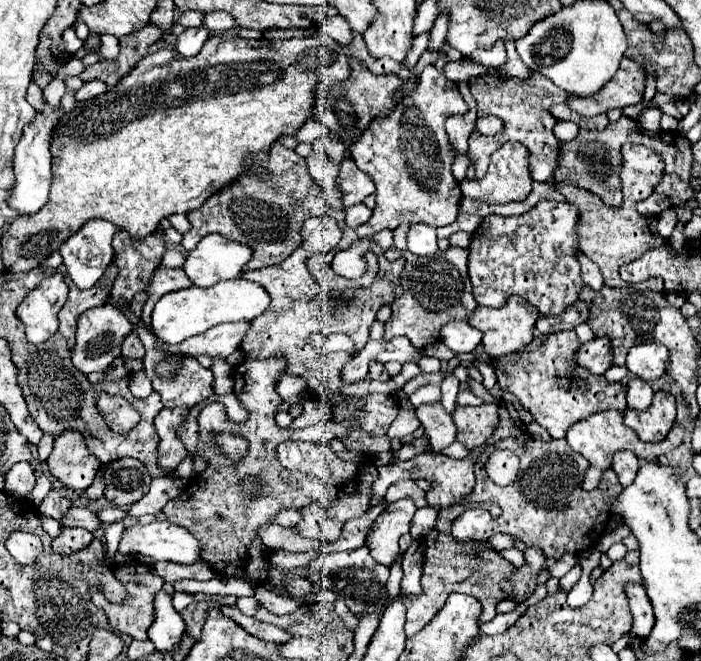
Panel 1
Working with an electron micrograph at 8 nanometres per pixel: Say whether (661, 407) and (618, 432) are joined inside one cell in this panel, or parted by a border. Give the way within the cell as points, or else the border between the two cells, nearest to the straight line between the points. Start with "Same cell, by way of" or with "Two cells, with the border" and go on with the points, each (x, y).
Two cells, with the border (622, 414), (624, 425), (634, 429), (638, 437), (642, 441), (647, 442), (663, 441), (671, 431), (673, 424), (675, 424)

